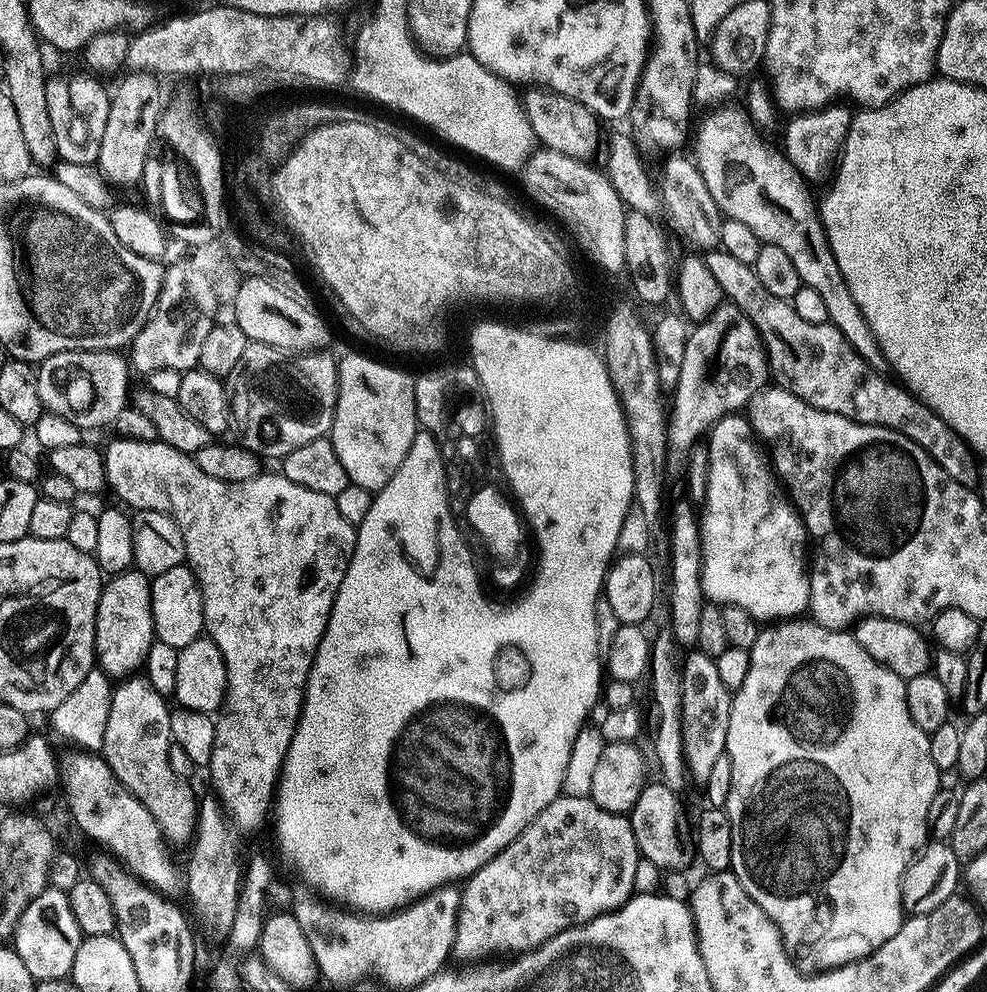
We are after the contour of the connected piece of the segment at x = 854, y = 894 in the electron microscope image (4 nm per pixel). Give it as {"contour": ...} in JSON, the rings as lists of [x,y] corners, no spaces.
{"contour":[[[793,618],[773,628],[776,628],[773,632],[761,631],[759,638],[754,642],[754,646],[748,654],[750,666],[746,674],[746,682],[740,688],[735,689],[734,695],[731,697],[727,732],[722,739],[726,749],[726,760],[732,763],[732,781],[728,784],[728,804],[726,803],[726,811],[730,818],[730,834],[732,835],[732,867],[730,871],[738,878],[738,882],[742,882],[746,894],[750,894],[750,898],[754,898],[754,902],[758,902],[758,906],[762,906],[762,910],[774,921],[777,930],[780,932],[780,937],[784,939],[784,949],[791,957],[792,963],[800,969],[801,973],[817,974],[841,968],[844,964],[854,964],[857,960],[871,956],[875,948],[882,946],[882,942],[886,942],[890,938],[894,938],[894,934],[898,934],[900,925],[906,919],[906,909],[900,903],[900,880],[904,876],[904,871],[907,870],[909,864],[912,863],[914,857],[929,839],[928,811],[931,810],[932,803],[936,800],[936,791],[940,788],[942,772],[941,769],[934,766],[932,761],[930,746],[928,745],[929,733],[923,732],[914,722],[914,718],[910,718],[910,710],[906,706],[905,680],[898,674],[894,674],[894,670],[890,670],[886,666],[882,666],[874,658],[870,658],[870,654],[866,654],[866,650],[856,641],[856,637],[851,631],[823,628],[821,624],[815,623],[808,618]]]}

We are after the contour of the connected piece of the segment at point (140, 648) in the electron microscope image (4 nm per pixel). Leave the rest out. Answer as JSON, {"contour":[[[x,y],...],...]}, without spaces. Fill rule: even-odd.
{"contour":[[[139,570],[122,572],[101,587],[96,611],[96,664],[109,678],[128,678],[143,665],[152,645],[152,586]]]}

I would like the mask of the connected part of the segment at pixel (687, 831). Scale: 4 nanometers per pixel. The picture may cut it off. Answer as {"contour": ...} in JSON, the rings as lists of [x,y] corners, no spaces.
{"contour":[[[645,783],[638,802],[631,810],[630,819],[637,849],[641,857],[654,867],[684,868],[694,860],[694,832],[684,821],[684,812],[674,789],[664,784]]]}

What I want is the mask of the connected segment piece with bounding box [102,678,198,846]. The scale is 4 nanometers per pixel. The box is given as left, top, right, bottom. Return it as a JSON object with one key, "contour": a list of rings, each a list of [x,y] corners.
{"contour":[[[139,678],[127,679],[121,688],[117,687],[112,694],[112,705],[106,718],[106,726],[102,729],[102,744],[104,749],[102,755],[105,762],[110,766],[110,770],[126,786],[126,790],[132,794],[153,815],[157,825],[160,827],[161,837],[169,845],[193,843],[197,833],[198,821],[198,796],[192,793],[192,788],[184,780],[176,777],[176,772],[172,769],[172,760],[168,757],[168,748],[172,731],[170,730],[170,718],[172,712],[168,708],[169,701],[165,697],[155,692],[147,679]]]}

